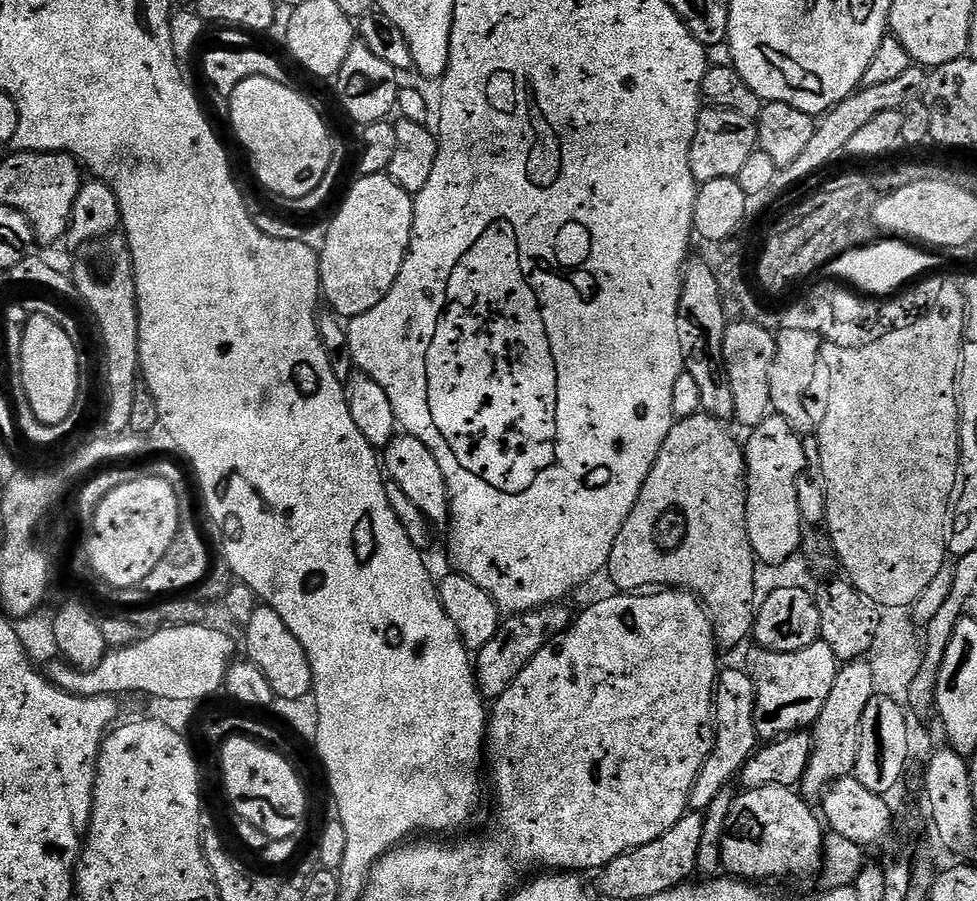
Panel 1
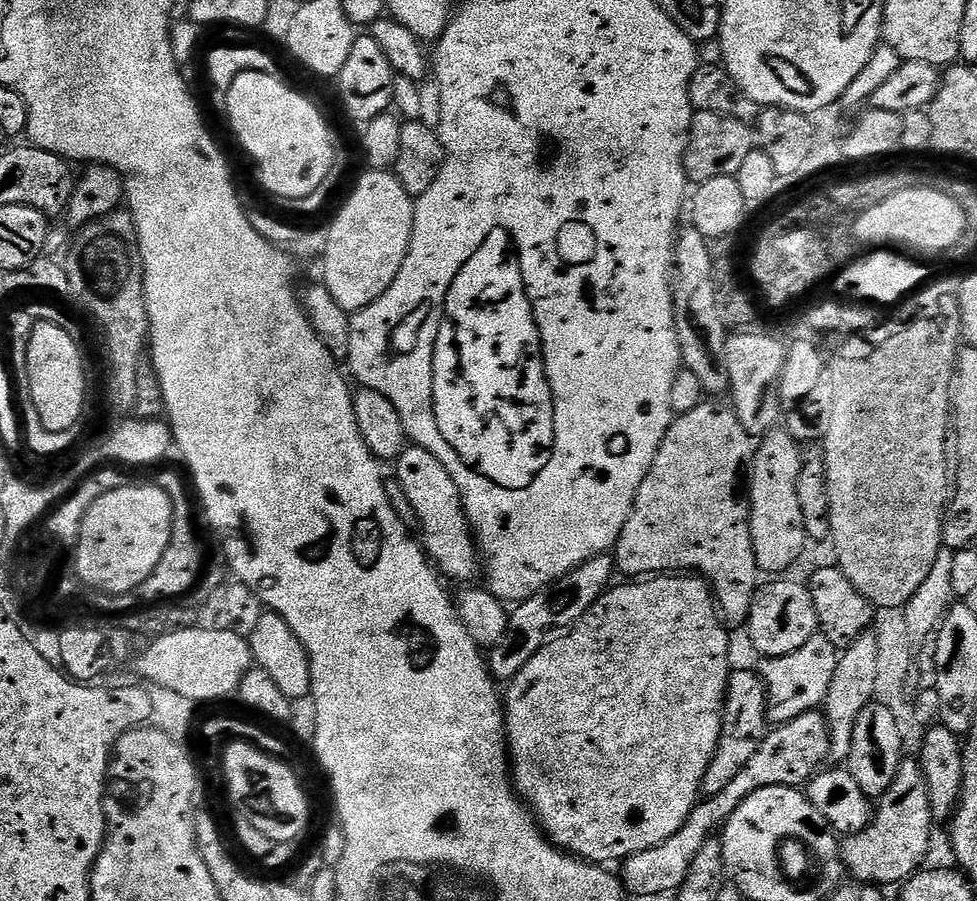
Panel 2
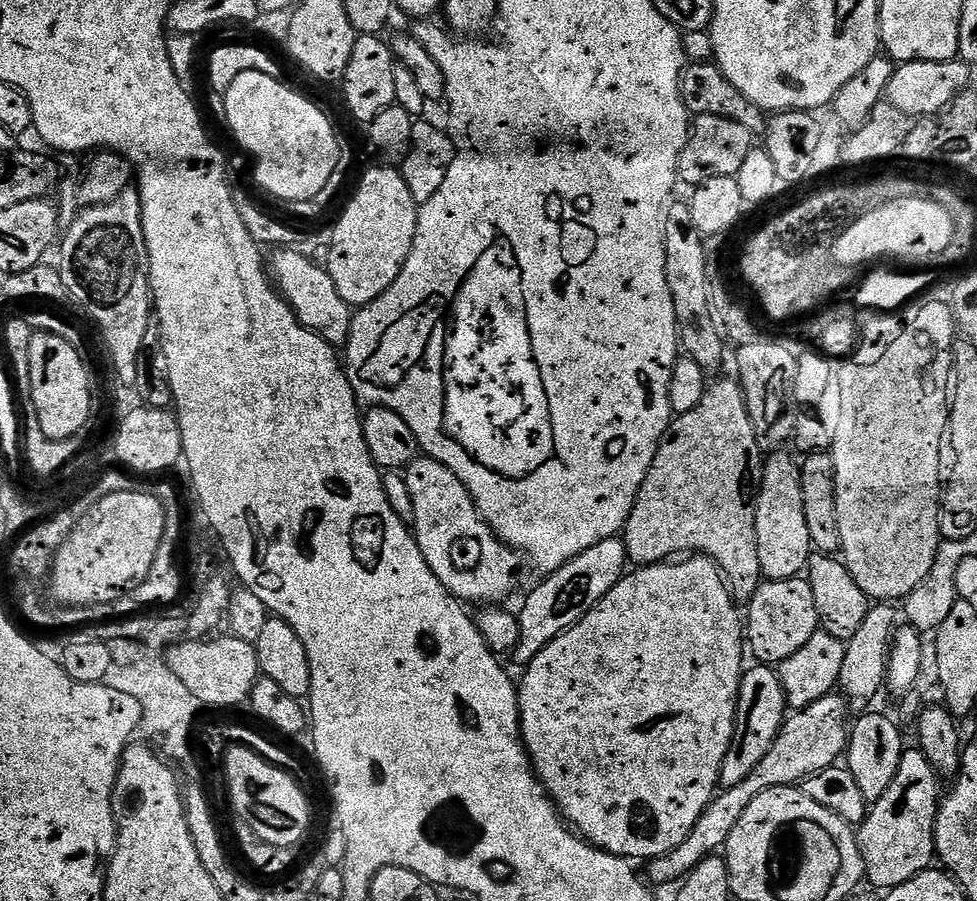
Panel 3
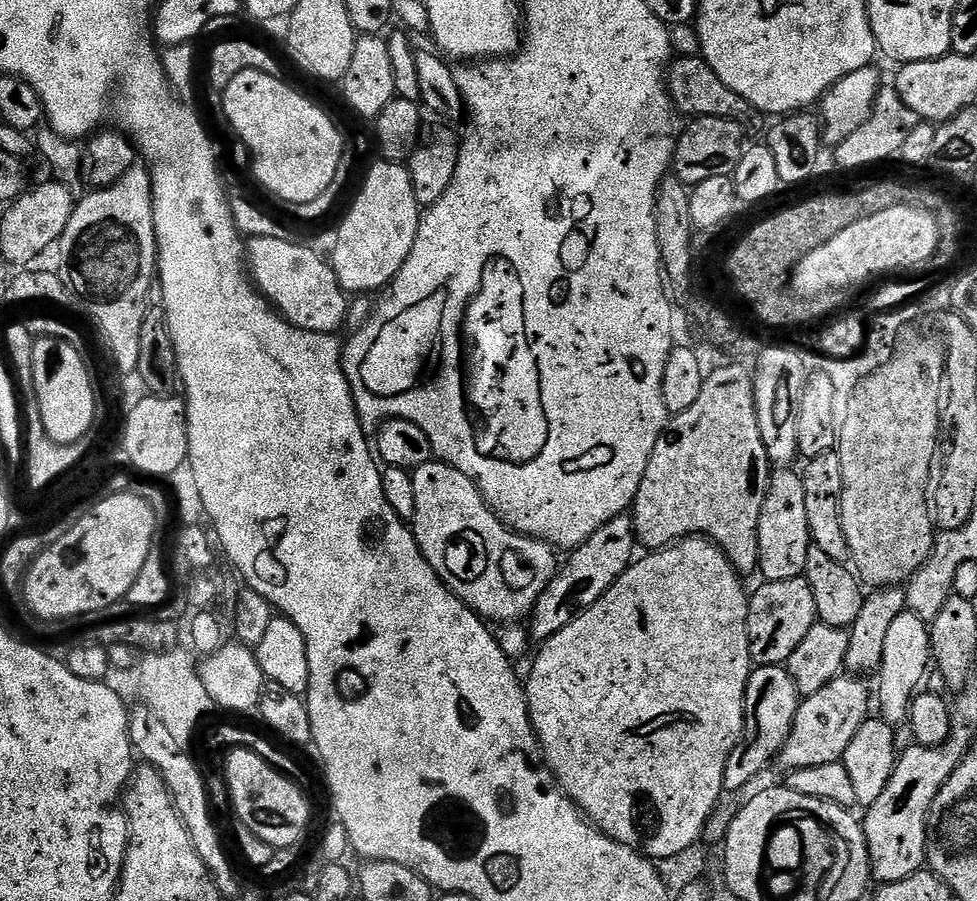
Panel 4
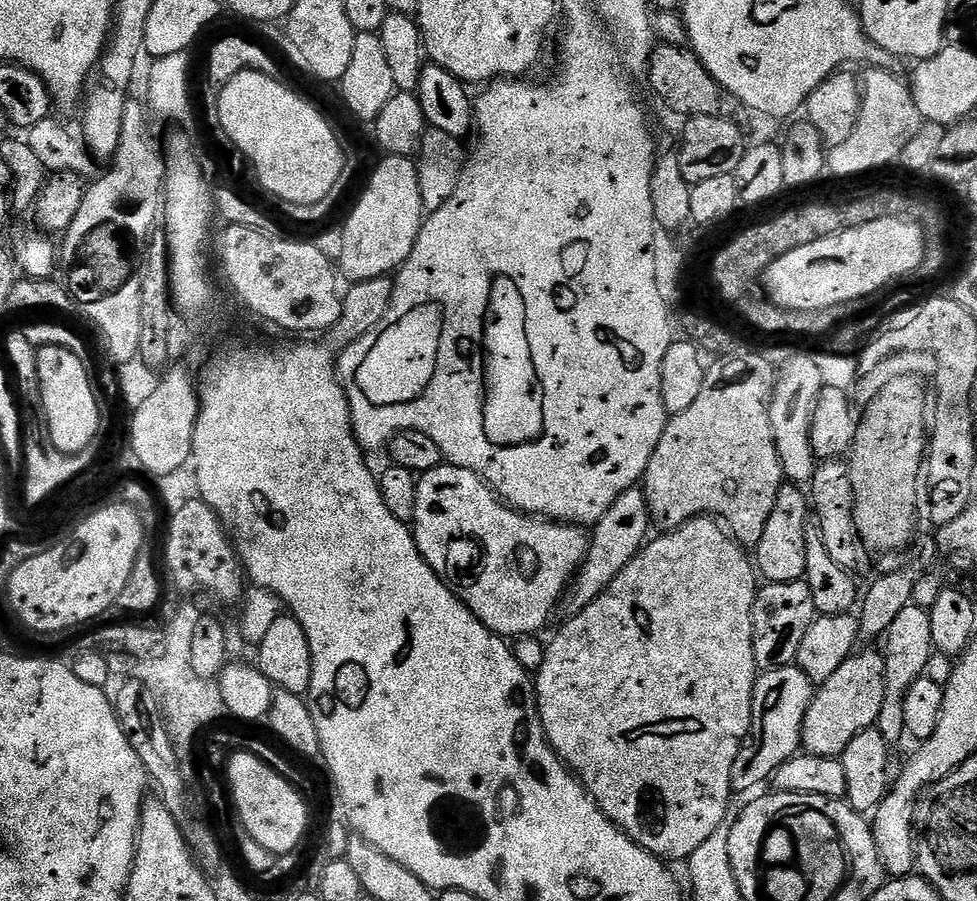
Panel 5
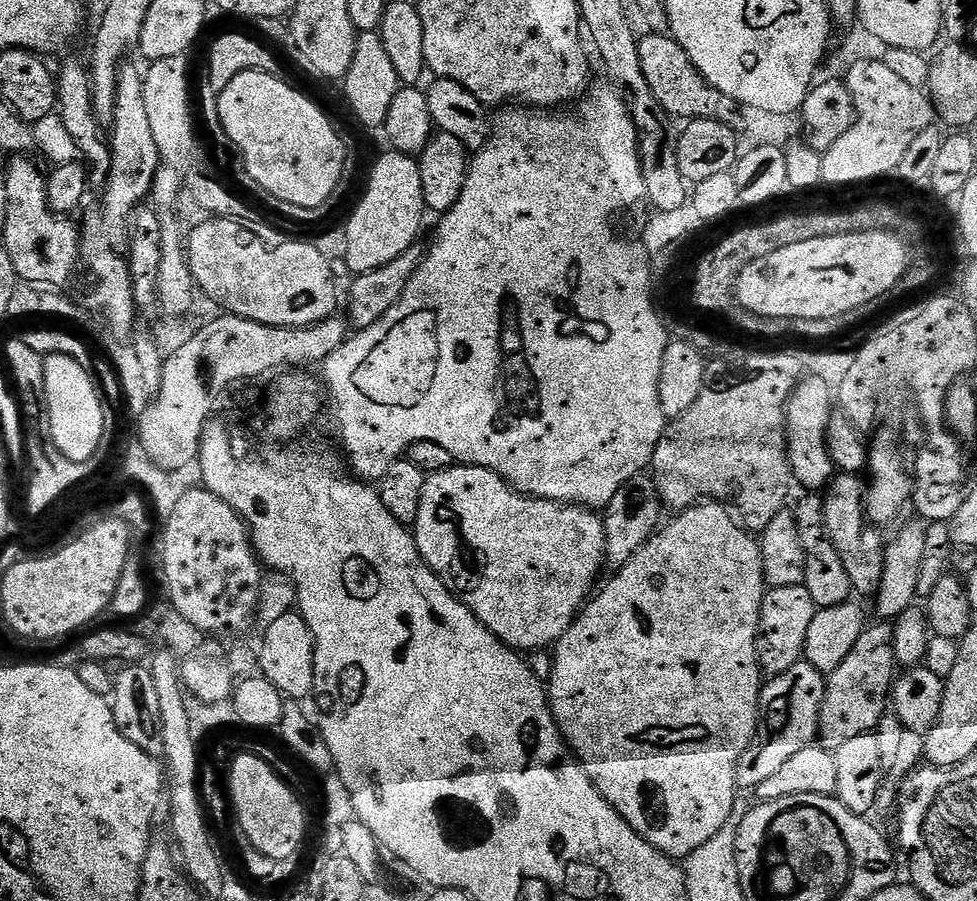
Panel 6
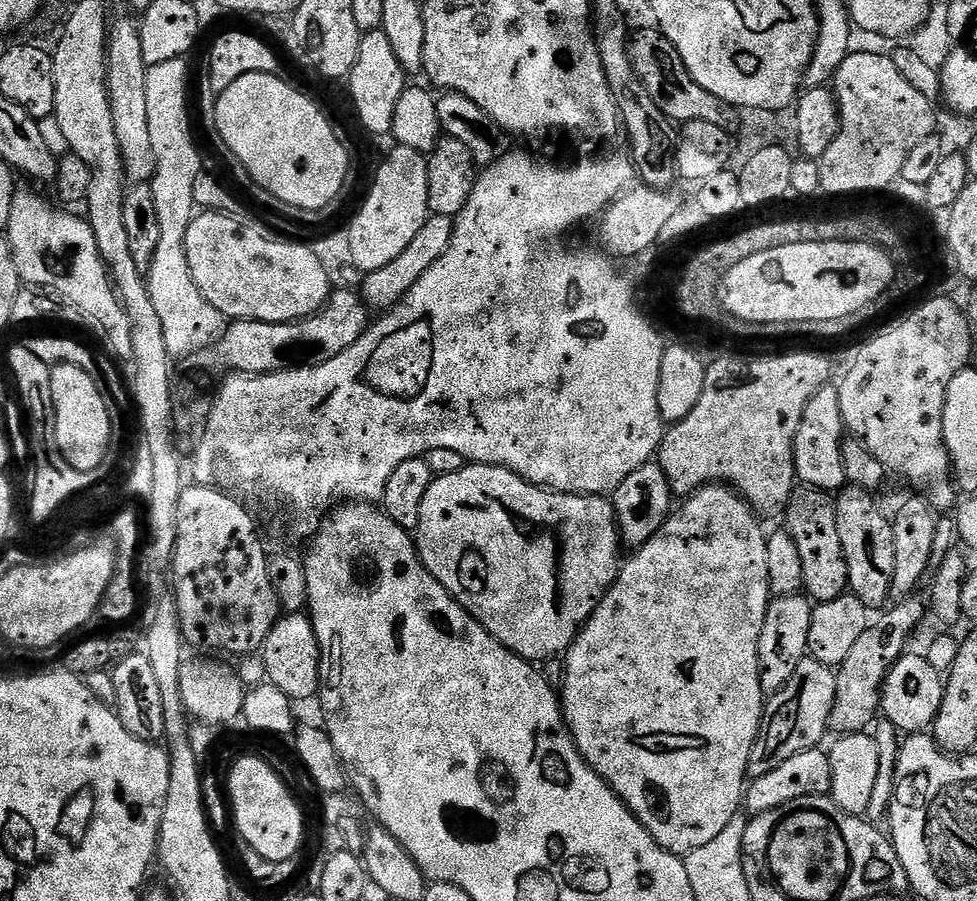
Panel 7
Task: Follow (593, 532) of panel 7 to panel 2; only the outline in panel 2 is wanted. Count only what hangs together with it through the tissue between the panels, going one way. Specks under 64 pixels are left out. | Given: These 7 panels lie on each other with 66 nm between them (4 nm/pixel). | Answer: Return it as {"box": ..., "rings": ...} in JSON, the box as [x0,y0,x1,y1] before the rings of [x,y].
{"box":[394,446,482,582],"rings":[[[409,446],[394,461],[394,468],[396,468],[396,472],[394,472],[395,480],[400,483],[402,490],[406,490],[406,498],[410,498],[410,506],[414,506],[418,532],[422,537],[422,547],[429,561],[449,581],[451,581],[450,579],[468,580],[464,582],[475,581],[472,579],[475,578],[476,571],[478,573],[481,571],[482,556],[478,551],[478,545],[472,535],[472,530],[468,526],[468,519],[462,506],[462,498],[458,494],[458,486],[454,486],[454,478],[450,478],[450,474],[446,474],[446,466],[442,466],[442,462],[438,462],[438,458],[434,458],[434,454],[430,454],[425,448]]]}

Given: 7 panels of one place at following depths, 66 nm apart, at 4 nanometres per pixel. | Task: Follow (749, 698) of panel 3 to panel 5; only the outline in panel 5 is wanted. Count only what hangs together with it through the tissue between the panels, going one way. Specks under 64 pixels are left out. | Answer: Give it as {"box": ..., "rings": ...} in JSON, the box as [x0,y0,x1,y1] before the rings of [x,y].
{"box":[733,663,813,789],"rings":[[[795,663],[784,668],[770,668],[757,675],[752,699],[750,742],[745,743],[734,762],[733,789],[756,788],[763,780],[764,783],[771,781],[776,769],[801,751],[802,726],[813,695],[812,679]]]}

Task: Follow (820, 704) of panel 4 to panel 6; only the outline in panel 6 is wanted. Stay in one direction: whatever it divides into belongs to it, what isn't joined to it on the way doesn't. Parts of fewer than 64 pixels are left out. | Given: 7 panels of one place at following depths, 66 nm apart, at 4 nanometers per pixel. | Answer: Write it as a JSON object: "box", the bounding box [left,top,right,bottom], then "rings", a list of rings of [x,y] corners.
{"box":[819,622,898,750],"rings":[[[888,622],[869,623],[864,629],[864,633],[854,642],[854,650],[846,654],[842,661],[842,666],[838,670],[827,673],[826,687],[824,689],[824,701],[820,711],[819,739],[823,747],[835,750],[842,746],[842,742],[850,742],[850,738],[858,738],[875,733],[876,727],[880,725],[880,720],[889,711],[892,686],[898,675],[898,665],[896,655],[892,649],[894,634],[892,624]]]}

